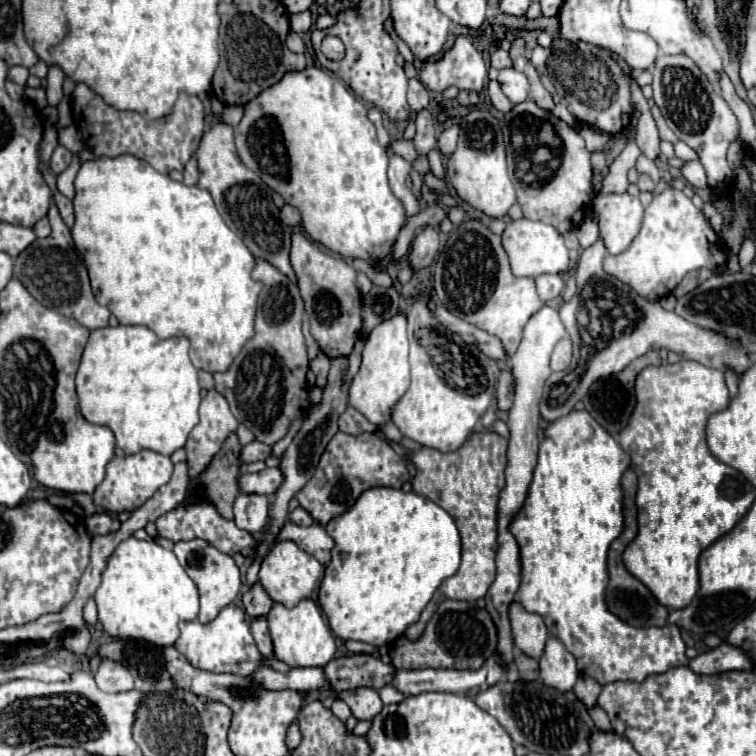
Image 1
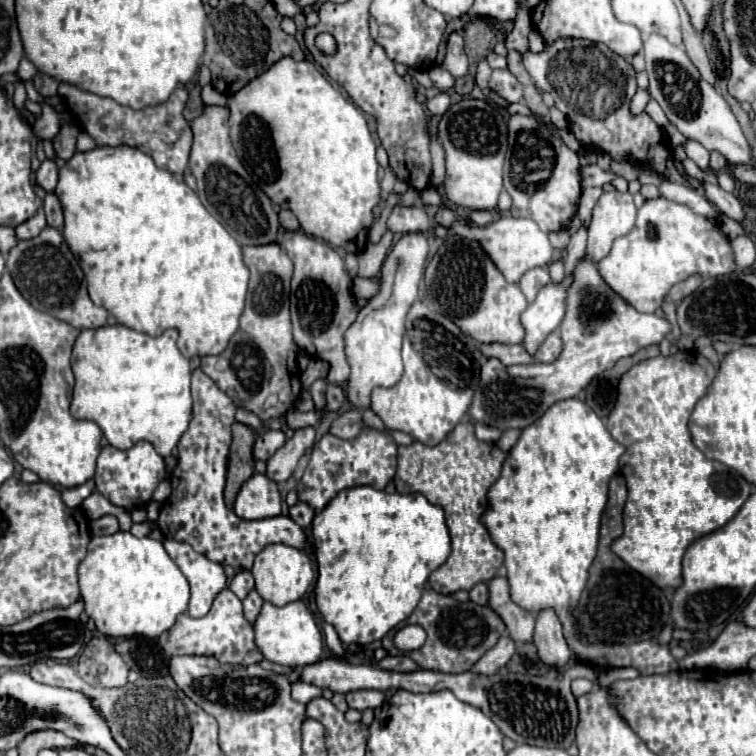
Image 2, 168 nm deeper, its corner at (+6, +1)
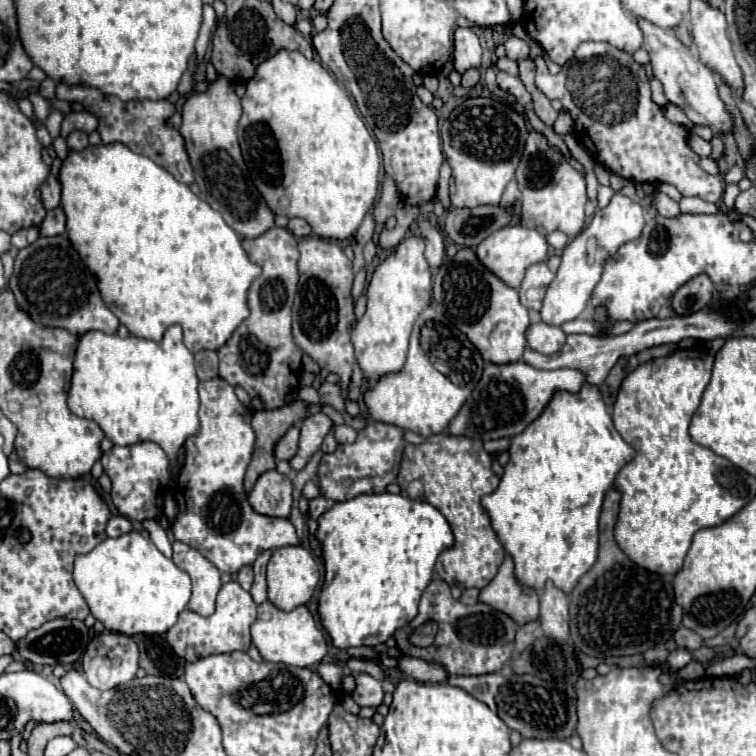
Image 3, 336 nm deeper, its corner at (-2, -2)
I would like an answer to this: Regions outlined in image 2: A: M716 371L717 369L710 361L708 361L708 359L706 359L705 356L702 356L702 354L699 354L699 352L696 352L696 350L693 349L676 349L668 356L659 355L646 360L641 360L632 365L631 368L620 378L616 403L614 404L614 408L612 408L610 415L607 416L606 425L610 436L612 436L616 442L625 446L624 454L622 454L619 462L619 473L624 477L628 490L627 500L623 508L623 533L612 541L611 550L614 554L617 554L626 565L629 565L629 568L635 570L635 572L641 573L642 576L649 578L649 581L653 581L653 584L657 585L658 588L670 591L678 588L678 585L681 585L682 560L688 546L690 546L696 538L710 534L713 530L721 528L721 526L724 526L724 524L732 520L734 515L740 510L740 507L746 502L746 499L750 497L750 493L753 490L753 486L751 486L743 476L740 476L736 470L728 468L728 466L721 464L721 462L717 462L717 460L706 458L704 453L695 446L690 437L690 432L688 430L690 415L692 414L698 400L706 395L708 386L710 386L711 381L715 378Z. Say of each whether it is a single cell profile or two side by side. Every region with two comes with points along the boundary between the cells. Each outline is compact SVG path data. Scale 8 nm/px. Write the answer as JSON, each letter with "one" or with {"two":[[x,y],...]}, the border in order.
{"A":"one"}

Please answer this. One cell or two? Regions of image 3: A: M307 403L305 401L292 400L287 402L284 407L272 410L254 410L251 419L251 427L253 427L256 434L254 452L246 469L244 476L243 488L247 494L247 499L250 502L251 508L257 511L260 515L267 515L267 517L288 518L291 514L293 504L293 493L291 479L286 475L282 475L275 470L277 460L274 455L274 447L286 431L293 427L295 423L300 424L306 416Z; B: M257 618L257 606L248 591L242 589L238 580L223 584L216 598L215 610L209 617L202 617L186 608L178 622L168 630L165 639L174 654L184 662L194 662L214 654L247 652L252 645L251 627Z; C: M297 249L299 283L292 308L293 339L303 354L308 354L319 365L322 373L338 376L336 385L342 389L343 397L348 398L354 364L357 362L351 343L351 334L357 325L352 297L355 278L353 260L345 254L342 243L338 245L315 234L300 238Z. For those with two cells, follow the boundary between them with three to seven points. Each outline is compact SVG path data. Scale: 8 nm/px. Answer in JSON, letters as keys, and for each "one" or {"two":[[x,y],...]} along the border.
{"A":{"two":[[274,470],[266,470],[255,481],[248,494]]},"B":"one","C":"one"}

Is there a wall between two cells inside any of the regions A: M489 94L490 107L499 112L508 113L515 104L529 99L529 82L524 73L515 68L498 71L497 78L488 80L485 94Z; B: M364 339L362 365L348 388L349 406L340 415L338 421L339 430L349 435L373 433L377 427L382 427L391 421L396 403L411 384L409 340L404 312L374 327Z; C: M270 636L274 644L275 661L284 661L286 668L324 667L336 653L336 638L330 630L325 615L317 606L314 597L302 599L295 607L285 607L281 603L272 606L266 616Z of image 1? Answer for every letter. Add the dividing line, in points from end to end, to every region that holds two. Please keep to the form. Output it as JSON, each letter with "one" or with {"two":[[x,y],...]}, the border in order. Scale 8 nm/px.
{"A":{"two":[[496,78],[503,93],[514,104]]},"B":{"two":[[349,406],[353,406],[361,412],[376,427]]},"C":"one"}

